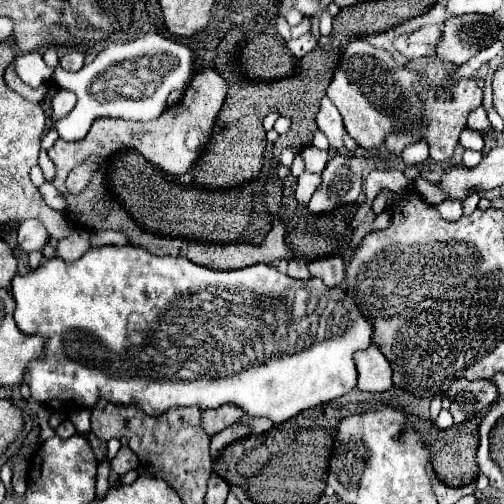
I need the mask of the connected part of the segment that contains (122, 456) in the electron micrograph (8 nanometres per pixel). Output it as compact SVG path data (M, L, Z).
M120 447L118 455L110 461L110 465L118 475L124 475L130 469L138 469L138 457L132 453L130 447Z

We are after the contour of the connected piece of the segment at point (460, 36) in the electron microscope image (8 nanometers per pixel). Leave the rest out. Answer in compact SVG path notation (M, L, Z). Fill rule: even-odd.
M490 15L450 17L442 27L436 53L442 61L462 65L498 39L500 25Z

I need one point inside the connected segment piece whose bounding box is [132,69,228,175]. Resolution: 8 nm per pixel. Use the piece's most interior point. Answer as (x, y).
(165, 141)

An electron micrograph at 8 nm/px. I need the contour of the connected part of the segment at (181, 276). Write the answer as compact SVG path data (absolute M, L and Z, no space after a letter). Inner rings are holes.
M134 245L96 247L74 263L66 263L60 257L46 259L44 263L40 263L38 269L26 275L16 275L12 279L12 297L16 301L14 319L18 329L26 335L38 333L44 337L42 357L38 361L32 359L26 365L24 383L28 383L32 399L40 401L48 409L90 409L100 397L108 397L112 403L138 403L148 413L166 411L168 407L196 405L200 409L212 409L220 407L220 403L236 403L250 417L270 417L278 425L306 409L350 393L356 387L356 365L352 355L354 351L364 349L372 343L372 327L362 317L354 301L346 295L344 289L328 287L322 283L322 279L292 279L276 271L276 267L272 265L250 265L236 271L214 271L200 267L186 257L160 257Z

